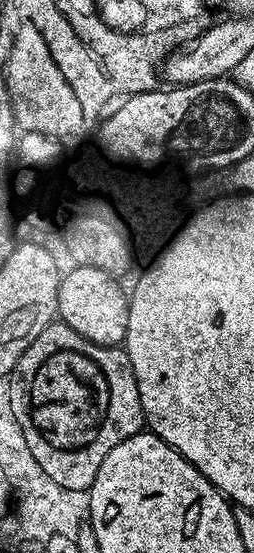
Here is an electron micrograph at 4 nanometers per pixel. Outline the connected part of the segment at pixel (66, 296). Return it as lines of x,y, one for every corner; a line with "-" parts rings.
77,264
59,280
58,317
73,332
98,346
122,347
129,328
129,294
119,287
120,279
88,264

